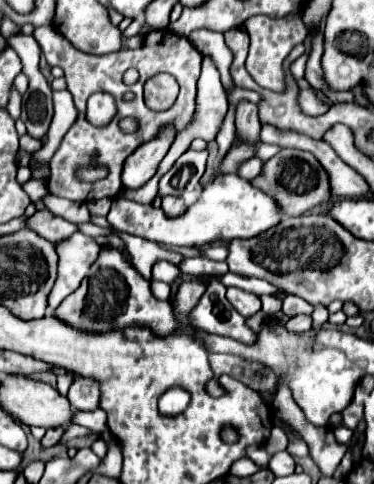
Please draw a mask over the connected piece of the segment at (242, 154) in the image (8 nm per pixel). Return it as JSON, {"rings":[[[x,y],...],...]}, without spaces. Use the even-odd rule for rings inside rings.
{"rings":[[[245,102],[237,106],[235,142],[219,165],[219,174],[235,174],[239,164],[251,160],[261,144],[261,120],[257,116],[257,104]]]}

